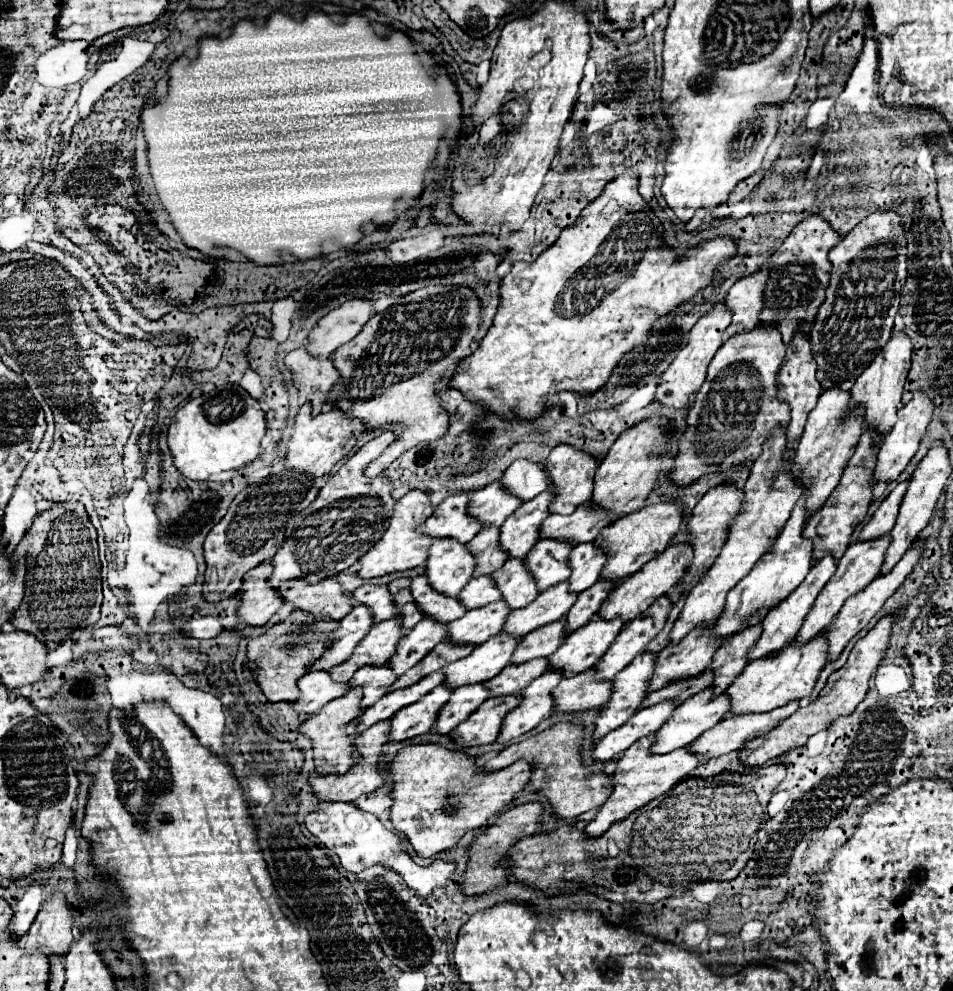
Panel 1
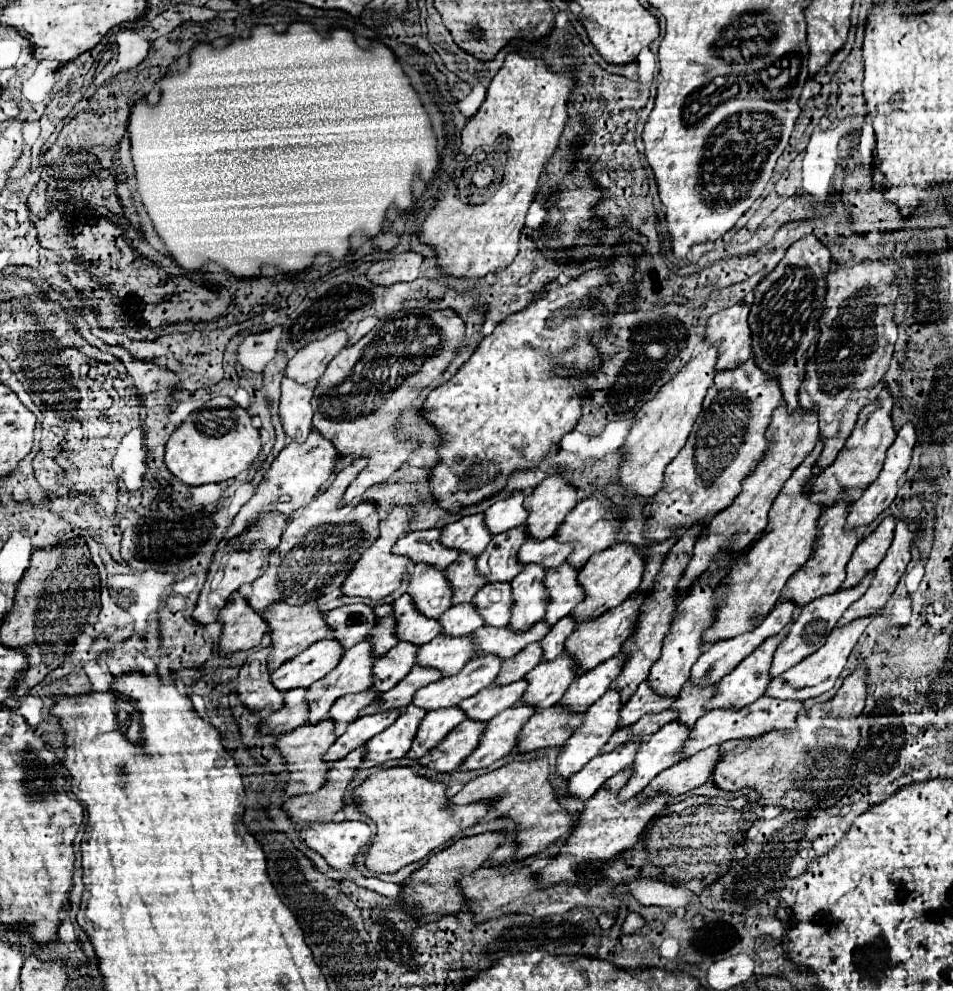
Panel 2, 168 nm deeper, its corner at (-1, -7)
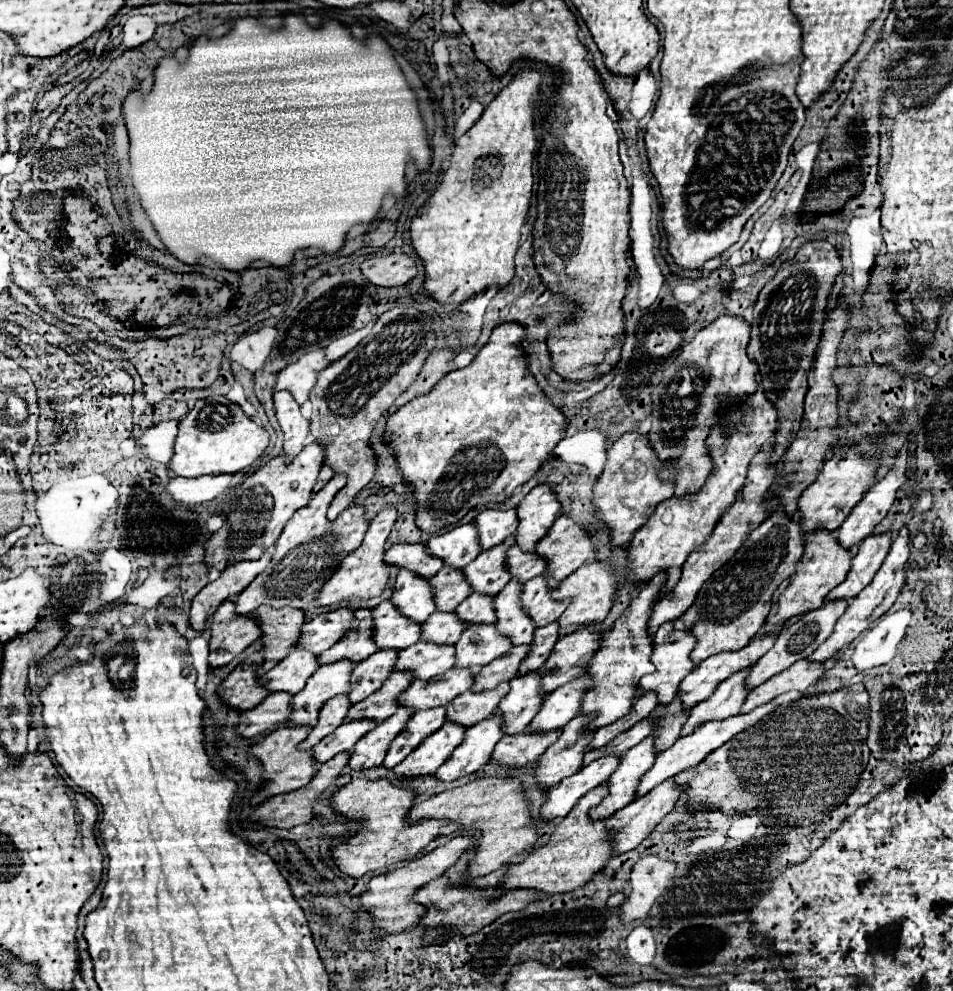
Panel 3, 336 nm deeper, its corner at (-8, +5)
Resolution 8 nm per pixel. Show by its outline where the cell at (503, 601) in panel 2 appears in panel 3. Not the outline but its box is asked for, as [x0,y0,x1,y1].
[456,591,496,625]

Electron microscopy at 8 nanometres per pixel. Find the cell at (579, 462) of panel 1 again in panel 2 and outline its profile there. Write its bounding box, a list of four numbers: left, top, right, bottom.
[525,475,579,539]

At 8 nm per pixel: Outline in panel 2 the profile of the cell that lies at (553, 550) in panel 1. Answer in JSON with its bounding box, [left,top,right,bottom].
[509,565,547,631]

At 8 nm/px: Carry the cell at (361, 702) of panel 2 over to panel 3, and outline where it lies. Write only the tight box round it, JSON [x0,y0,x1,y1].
[300,693,352,749]

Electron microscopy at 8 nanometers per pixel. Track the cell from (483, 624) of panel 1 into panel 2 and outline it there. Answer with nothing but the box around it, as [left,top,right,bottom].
[417,635,475,677]

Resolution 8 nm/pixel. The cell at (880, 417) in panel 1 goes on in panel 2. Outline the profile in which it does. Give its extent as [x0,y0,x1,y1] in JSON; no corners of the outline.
[811,389,897,509]

